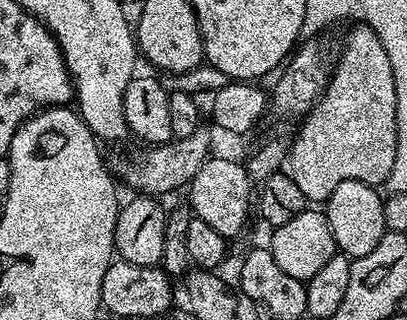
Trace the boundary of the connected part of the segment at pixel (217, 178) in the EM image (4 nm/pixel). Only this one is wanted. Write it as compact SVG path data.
M208 156L207 161L201 163L197 175L193 175L189 186L189 208L194 216L209 223L213 231L217 231L222 237L233 239L233 236L246 227L247 216L253 213L253 178L242 160L215 156Z

